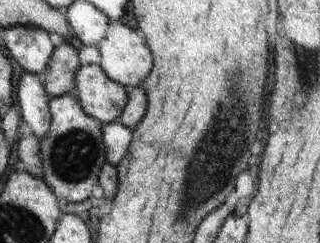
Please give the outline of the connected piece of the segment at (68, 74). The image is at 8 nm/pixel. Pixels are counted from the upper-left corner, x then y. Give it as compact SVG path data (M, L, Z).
M66 41L54 49L48 67L38 77L48 94L61 96L75 89L75 71L79 67L78 50Z

